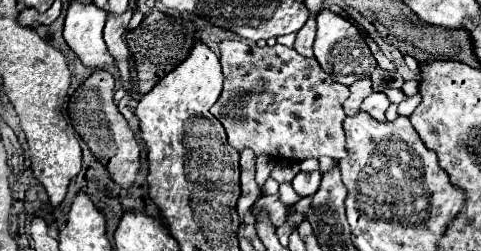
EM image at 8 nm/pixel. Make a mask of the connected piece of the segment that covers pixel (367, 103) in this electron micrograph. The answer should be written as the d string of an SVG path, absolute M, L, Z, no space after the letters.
M372 93L370 97L366 97L366 99L362 101L360 111L368 113L368 115L374 117L376 121L386 121L384 113L386 113L388 105L390 105L390 101L388 101L388 97L386 97L384 93Z

